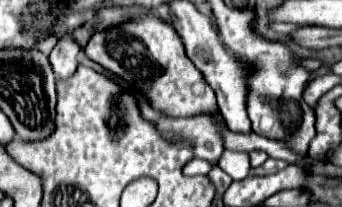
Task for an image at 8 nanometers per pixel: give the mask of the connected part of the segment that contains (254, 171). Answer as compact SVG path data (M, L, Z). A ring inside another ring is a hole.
M268 158L262 166L258 168L251 168L250 175L253 176L271 175L285 169L289 165L290 164L283 160Z

